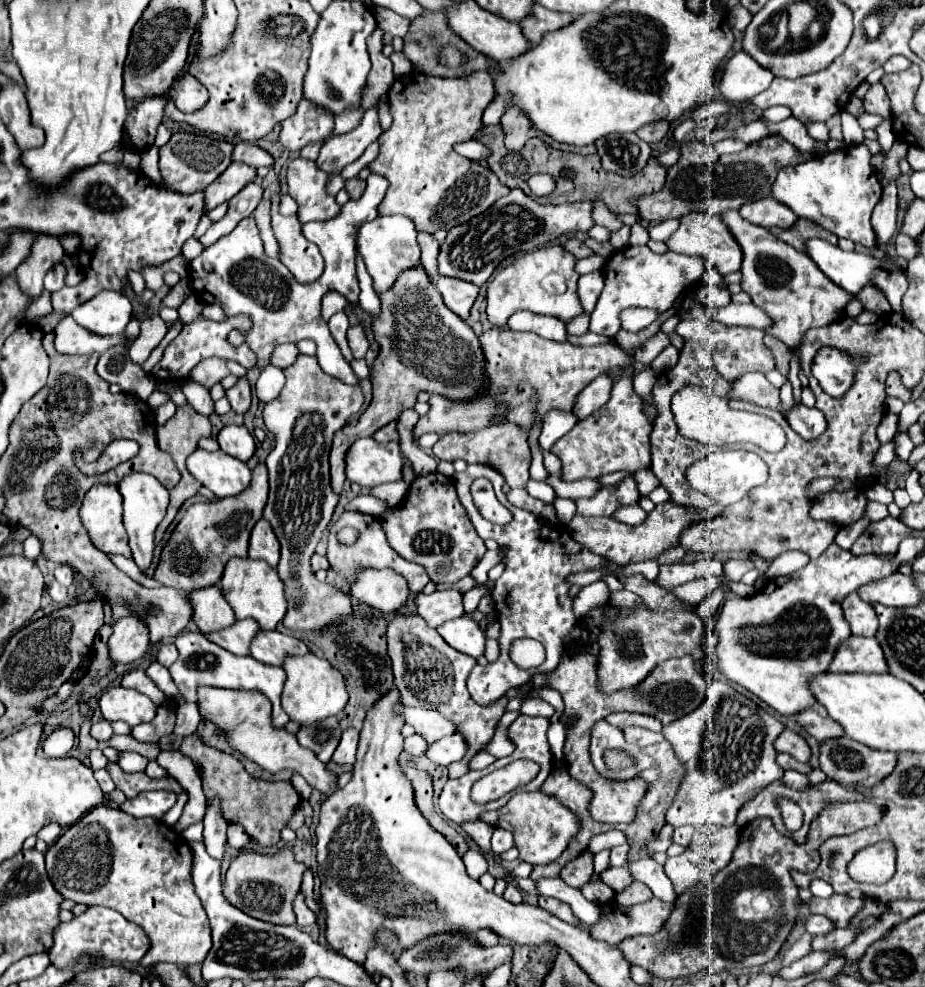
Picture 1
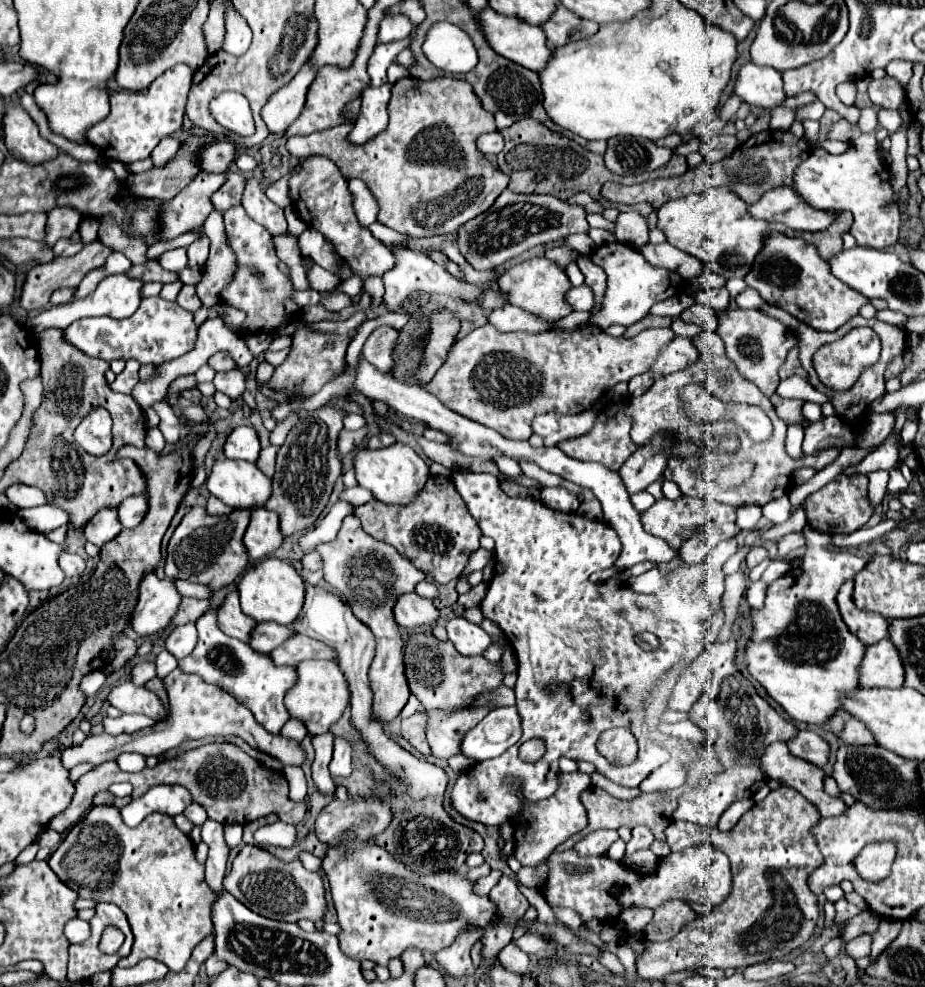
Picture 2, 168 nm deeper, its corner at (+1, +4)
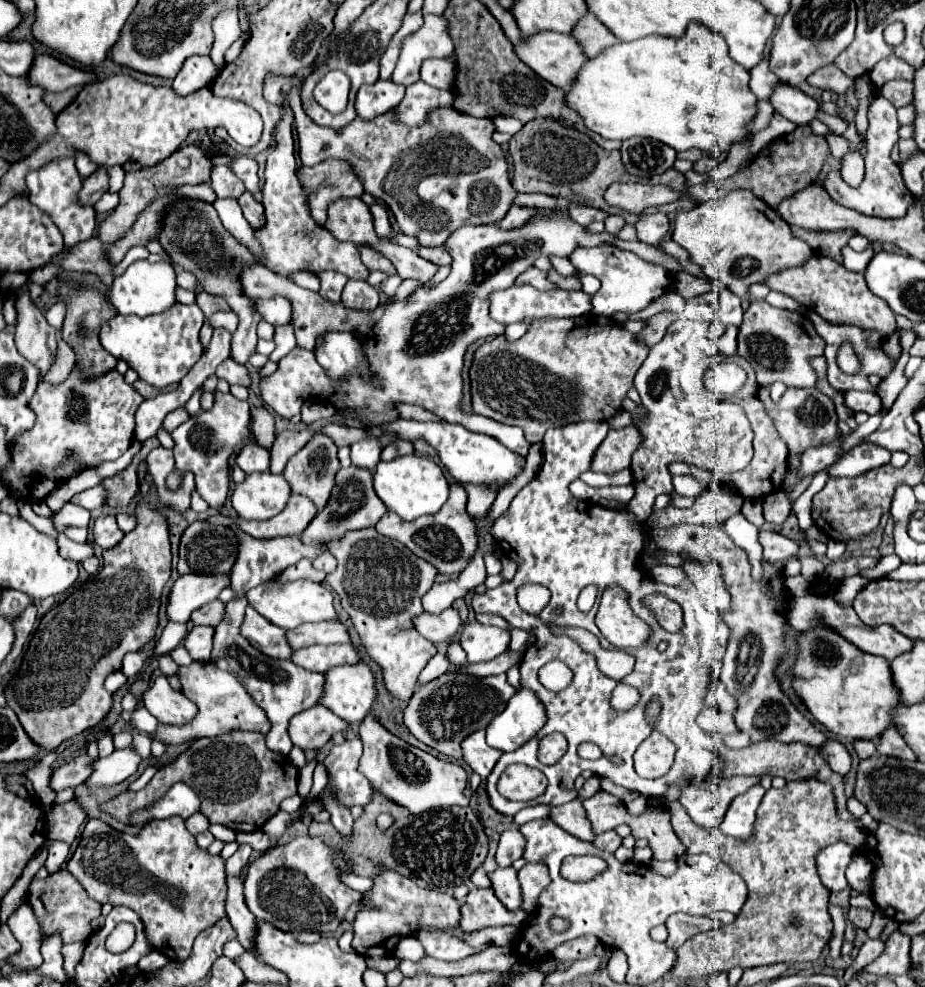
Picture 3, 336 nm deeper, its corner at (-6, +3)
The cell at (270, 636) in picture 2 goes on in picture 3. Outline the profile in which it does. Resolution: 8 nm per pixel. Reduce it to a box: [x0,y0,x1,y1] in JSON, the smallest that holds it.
[288,621,350,649]

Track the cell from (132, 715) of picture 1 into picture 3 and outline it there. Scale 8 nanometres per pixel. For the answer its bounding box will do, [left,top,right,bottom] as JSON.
[142,675,198,725]

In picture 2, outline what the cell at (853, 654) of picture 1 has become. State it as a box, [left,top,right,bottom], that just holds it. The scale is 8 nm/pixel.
[859,638,903,688]

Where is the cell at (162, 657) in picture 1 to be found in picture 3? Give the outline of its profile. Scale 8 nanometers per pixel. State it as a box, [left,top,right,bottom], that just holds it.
[184,625,214,661]

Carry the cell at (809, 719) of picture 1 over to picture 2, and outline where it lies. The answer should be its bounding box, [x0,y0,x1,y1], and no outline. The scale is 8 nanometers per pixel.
[839,718,875,744]

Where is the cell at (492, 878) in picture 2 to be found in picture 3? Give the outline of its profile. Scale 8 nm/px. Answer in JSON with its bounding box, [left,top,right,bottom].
[460,887,526,933]

